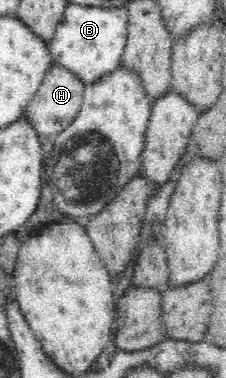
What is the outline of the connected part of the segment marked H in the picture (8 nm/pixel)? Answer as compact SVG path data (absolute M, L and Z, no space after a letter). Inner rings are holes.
M53 63L48 68L44 81L41 83L38 91L25 107L24 117L36 128L38 137L40 135L54 137L68 128L78 115L82 107L84 90L84 82L76 77L76 74L72 74L72 72L69 72L66 68L60 66L60 64Z

